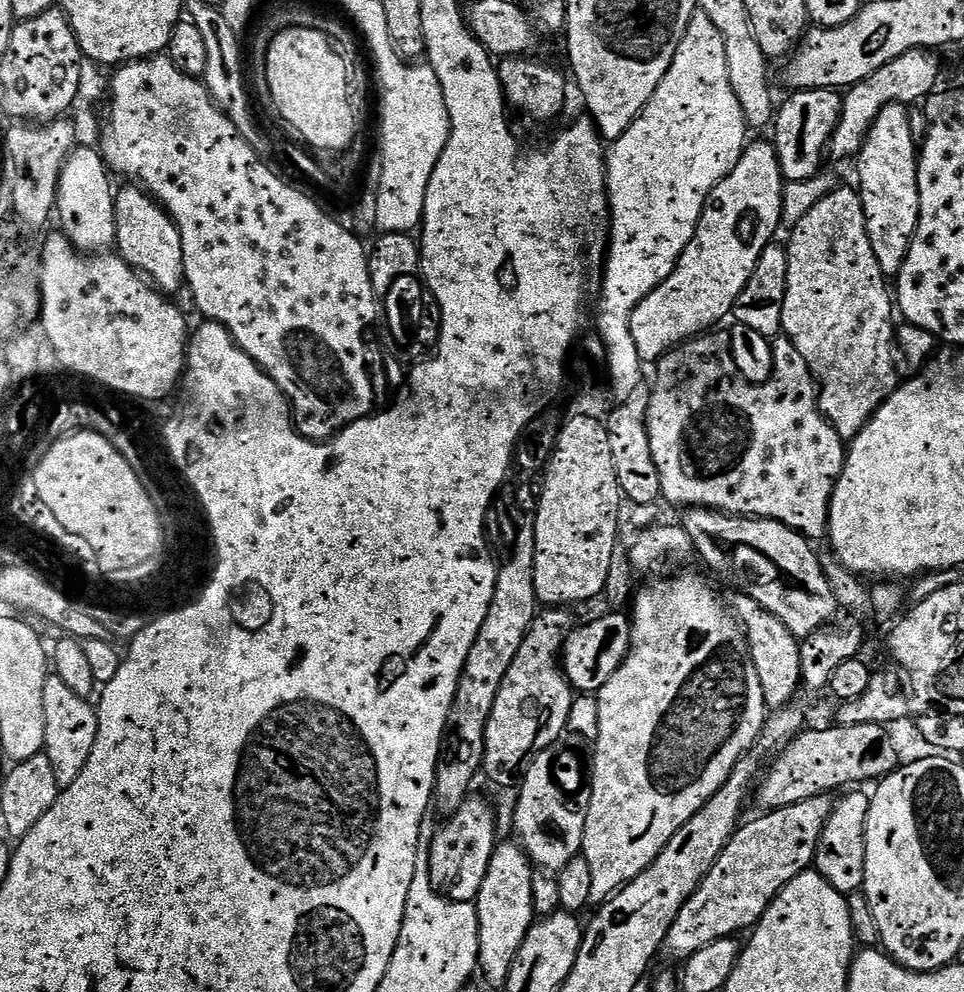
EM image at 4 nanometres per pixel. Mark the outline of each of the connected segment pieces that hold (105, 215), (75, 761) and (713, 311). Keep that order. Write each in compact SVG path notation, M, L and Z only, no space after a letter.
M95 147L73 148L62 166L54 212L58 220L60 216L60 224L64 227L61 228L63 235L85 254L103 253L116 243L116 198L111 178L113 179L108 165Z
M49 675L42 690L42 710L44 711L44 753L50 758L50 766L54 766L54 778L58 778L61 790L68 788L78 774L82 774L82 766L90 758L90 750L94 750L94 738L98 738L97 709L88 705L85 697L74 694L62 678Z
M760 140L757 144L749 143L745 147L742 158L738 162L738 166L734 166L734 170L726 178L722 178L722 182L718 182L718 186L714 186L714 190L710 194L710 198L706 202L706 206L702 210L702 218L698 222L698 230L694 234L694 238L690 242L690 246L686 246L686 250L682 250L682 258L678 258L678 262L674 266L674 270L670 274L670 278L666 278L666 282L662 282L662 286L658 286L647 296L645 300L638 306L638 310L634 310L634 318L630 322L630 330L634 334L634 346L638 346L638 354L645 365L655 365L666 353L671 352L674 348L679 348L681 344L701 335L705 330L712 330L717 327L719 320L724 320L733 315L736 299L742 294L742 290L746 286L746 282L750 282L750 274L754 274L754 266L758 266L758 258L762 258L762 250L767 244L773 243L776 231L781 231L781 220L783 218L783 192L786 181L784 179L784 171L780 168L780 159L776 153L775 143Z

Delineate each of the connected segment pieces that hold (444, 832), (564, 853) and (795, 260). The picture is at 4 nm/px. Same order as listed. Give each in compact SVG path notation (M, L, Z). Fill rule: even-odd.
M477 794L469 795L468 799L458 806L452 816L443 821L444 824L436 832L432 845L427 845L426 863L428 877L432 888L439 896L454 902L473 903L482 890L482 878L486 878L486 870L490 866L490 858L498 843L496 837L496 816L492 808Z
M557 742L542 750L532 759L527 772L519 785L520 797L516 800L516 836L524 853L537 869L549 874L558 874L576 856L581 855L584 847L584 831L586 830L586 814L590 806L590 791L580 792L580 772L568 765L568 752L563 743Z
M837 186L832 193L824 198L800 222L795 231L791 233L792 241L787 241L788 261L790 262L790 274L786 278L786 302L782 306L782 332L786 337L792 336L791 343L802 354L802 358L811 368L813 377L818 385L818 401L820 412L834 426L834 430L845 442L851 442L866 425L872 420L872 416L884 405L884 401L896 391L896 368L898 369L898 356L894 351L894 325L892 326L892 312L894 316L894 296L890 291L889 281L883 270L878 266L878 258L874 258L874 246L870 246L870 238L866 230L866 214L862 206L862 198L855 187L844 188Z

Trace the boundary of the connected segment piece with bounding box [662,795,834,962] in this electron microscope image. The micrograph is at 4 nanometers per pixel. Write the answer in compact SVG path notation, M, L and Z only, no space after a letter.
M831 795L815 796L806 798L802 802L794 802L794 806L765 811L760 814L764 816L750 821L749 824L741 823L730 838L730 842L726 842L722 854L718 854L714 866L706 874L698 890L694 890L694 894L685 902L682 910L678 910L678 918L674 918L674 926L670 926L664 939L663 955L666 954L670 959L678 962L685 962L696 951L718 942L719 939L735 937L738 934L736 932L747 933L760 919L760 915L772 905L772 900L786 886L786 882L790 882L798 874L807 872L813 867L816 847L832 813L833 803Z

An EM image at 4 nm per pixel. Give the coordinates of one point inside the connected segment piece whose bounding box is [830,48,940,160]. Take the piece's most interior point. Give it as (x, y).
(911, 78)

